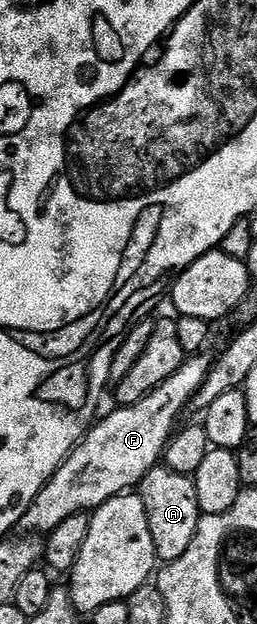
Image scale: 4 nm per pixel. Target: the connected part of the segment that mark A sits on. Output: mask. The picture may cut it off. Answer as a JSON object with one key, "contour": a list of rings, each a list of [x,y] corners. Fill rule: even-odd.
{"contour":[[[156,467],[148,471],[148,475],[144,475],[140,496],[144,503],[144,511],[148,511],[148,531],[152,531],[155,558],[162,563],[180,559],[180,555],[184,555],[184,551],[192,547],[198,521],[204,515],[200,499],[196,495],[193,476],[165,467]]]}

